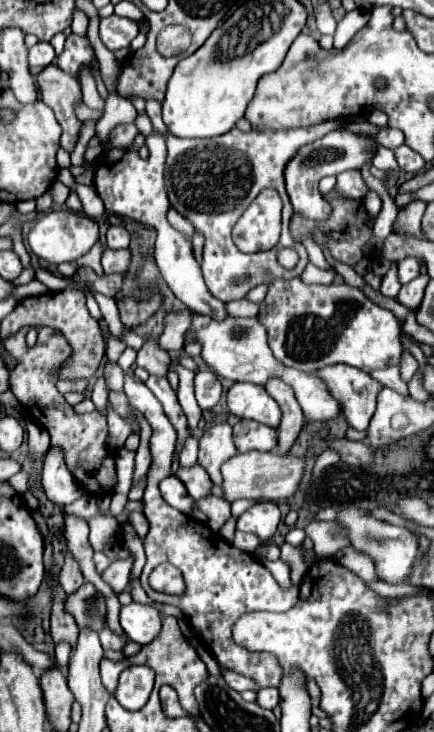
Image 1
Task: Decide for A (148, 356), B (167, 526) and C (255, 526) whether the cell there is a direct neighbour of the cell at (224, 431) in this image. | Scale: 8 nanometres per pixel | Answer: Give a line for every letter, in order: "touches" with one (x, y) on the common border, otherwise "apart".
A: apart
B: apart
C: apart

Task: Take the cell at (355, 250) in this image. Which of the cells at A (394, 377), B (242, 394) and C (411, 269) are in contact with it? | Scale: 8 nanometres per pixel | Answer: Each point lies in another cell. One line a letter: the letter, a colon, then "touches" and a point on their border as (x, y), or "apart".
A: apart
B: apart
C: apart

